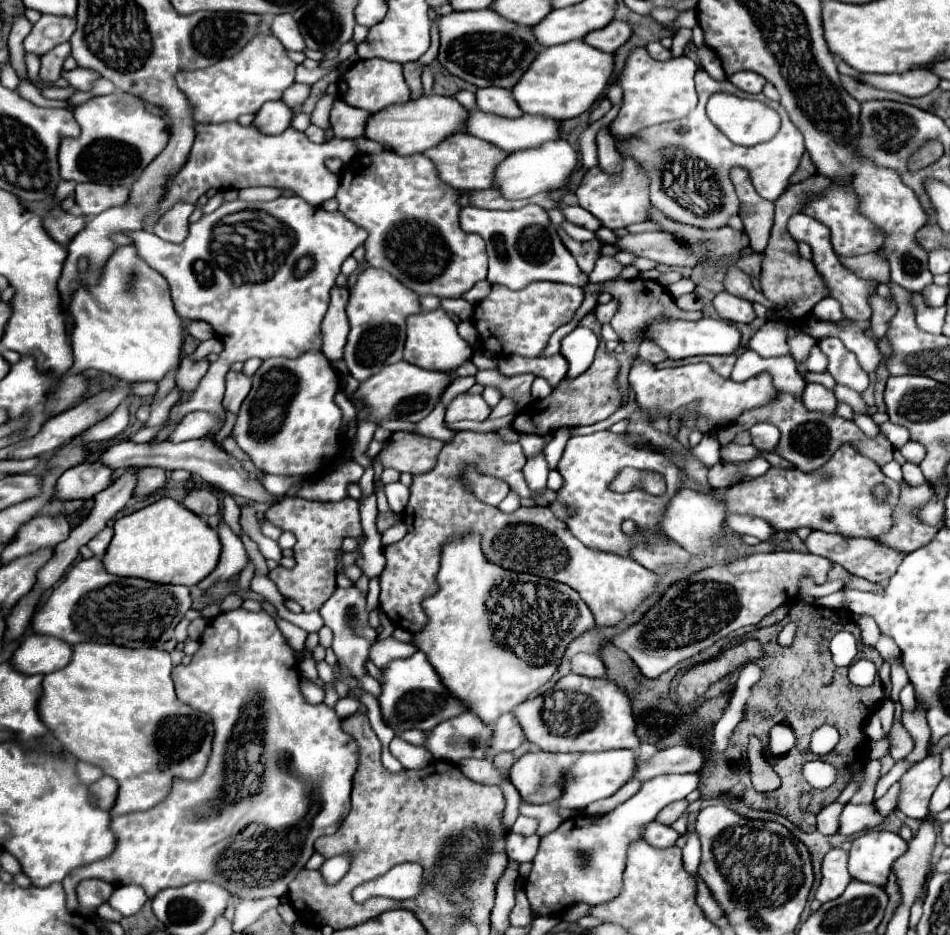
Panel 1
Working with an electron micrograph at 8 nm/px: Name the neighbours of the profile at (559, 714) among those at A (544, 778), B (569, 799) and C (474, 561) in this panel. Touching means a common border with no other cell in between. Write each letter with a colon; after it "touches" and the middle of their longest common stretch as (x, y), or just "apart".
A: touches (557, 752)
B: touches (608, 750)
C: touches (519, 704)

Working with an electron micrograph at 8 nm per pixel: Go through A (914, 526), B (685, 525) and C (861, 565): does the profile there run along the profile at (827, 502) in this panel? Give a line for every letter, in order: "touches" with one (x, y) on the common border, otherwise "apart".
A: touches (891, 512)
B: touches (725, 503)
C: touches (843, 534)

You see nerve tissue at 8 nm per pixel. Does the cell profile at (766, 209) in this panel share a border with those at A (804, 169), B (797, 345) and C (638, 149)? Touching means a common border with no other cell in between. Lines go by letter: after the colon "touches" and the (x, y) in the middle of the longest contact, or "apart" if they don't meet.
A: apart
B: apart
C: touches (752, 184)

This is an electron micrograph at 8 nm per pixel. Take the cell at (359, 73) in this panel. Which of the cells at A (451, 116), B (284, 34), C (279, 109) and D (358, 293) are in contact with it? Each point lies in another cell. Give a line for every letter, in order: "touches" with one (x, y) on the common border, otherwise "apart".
A: touches (390, 105)
B: apart
C: apart
D: apart

